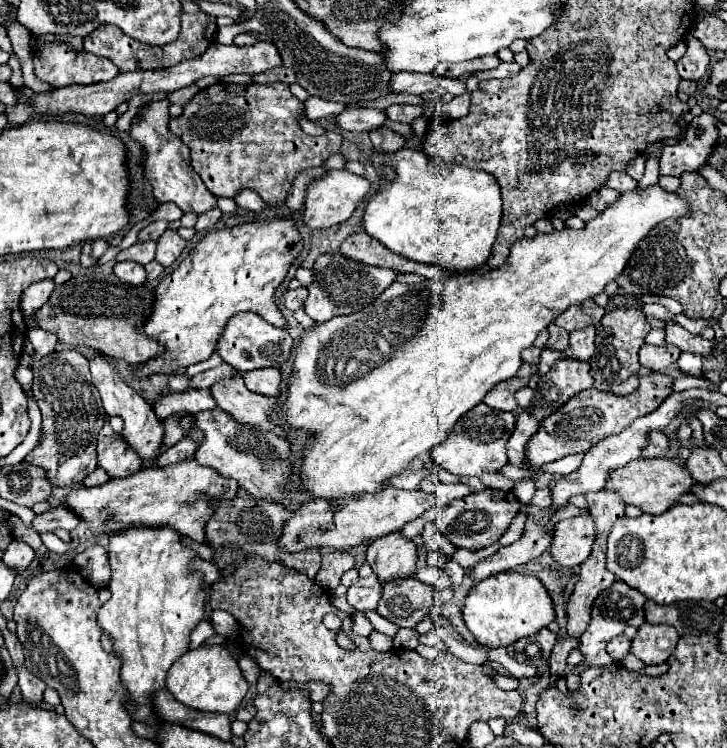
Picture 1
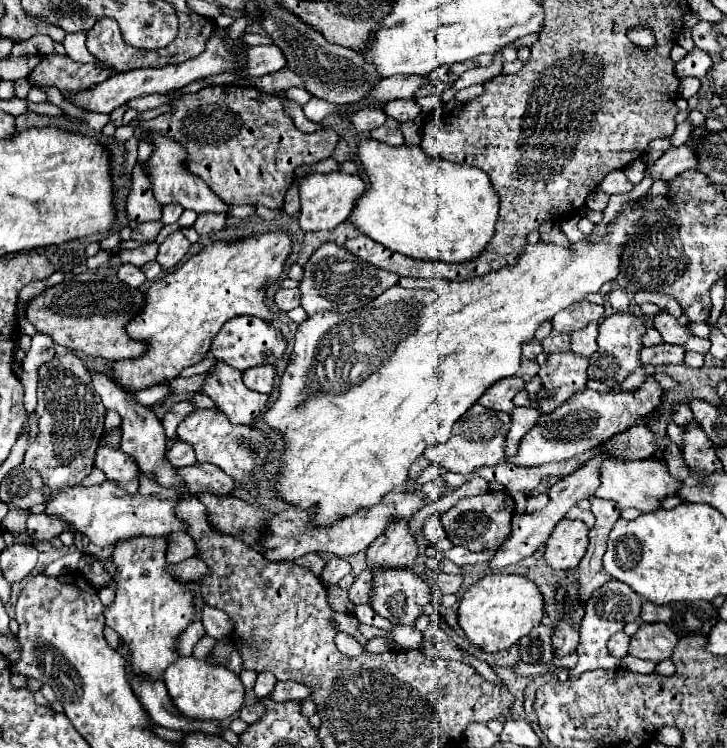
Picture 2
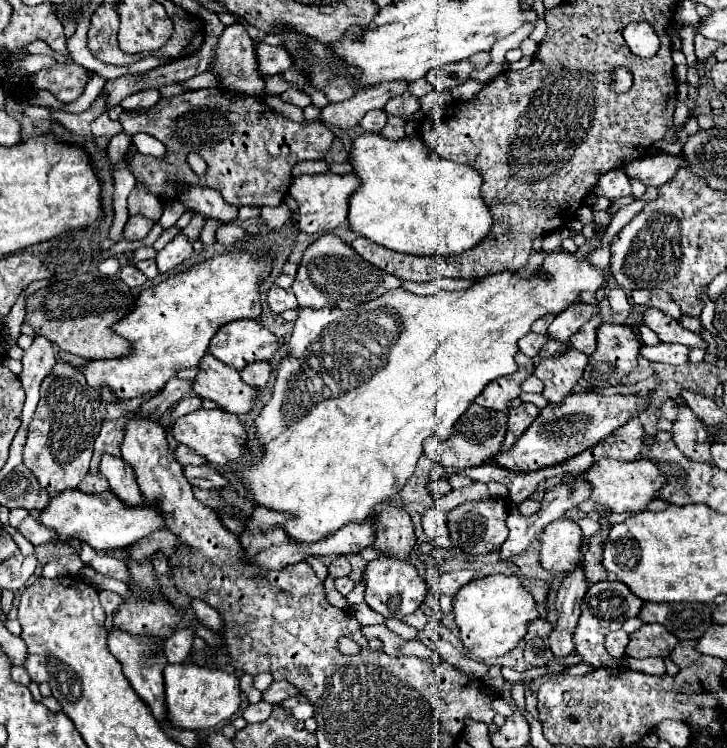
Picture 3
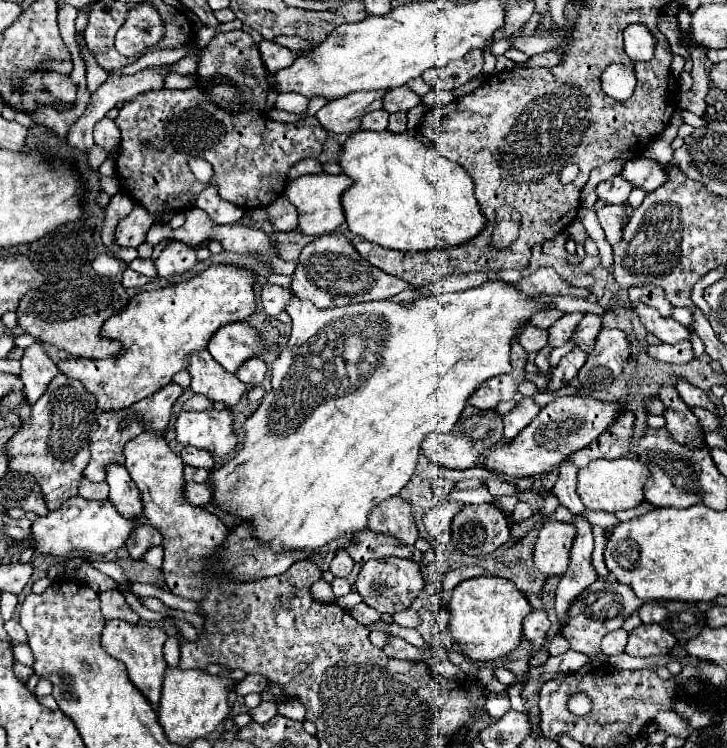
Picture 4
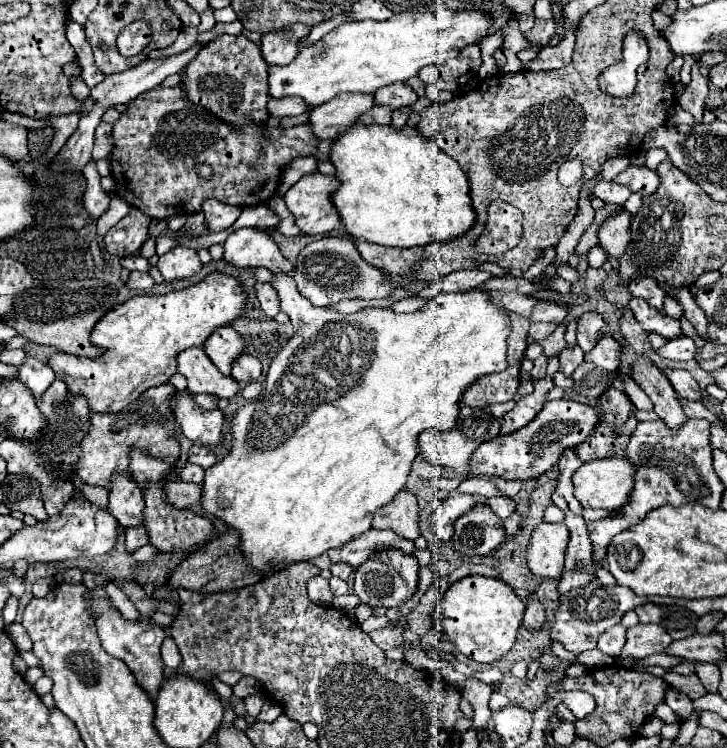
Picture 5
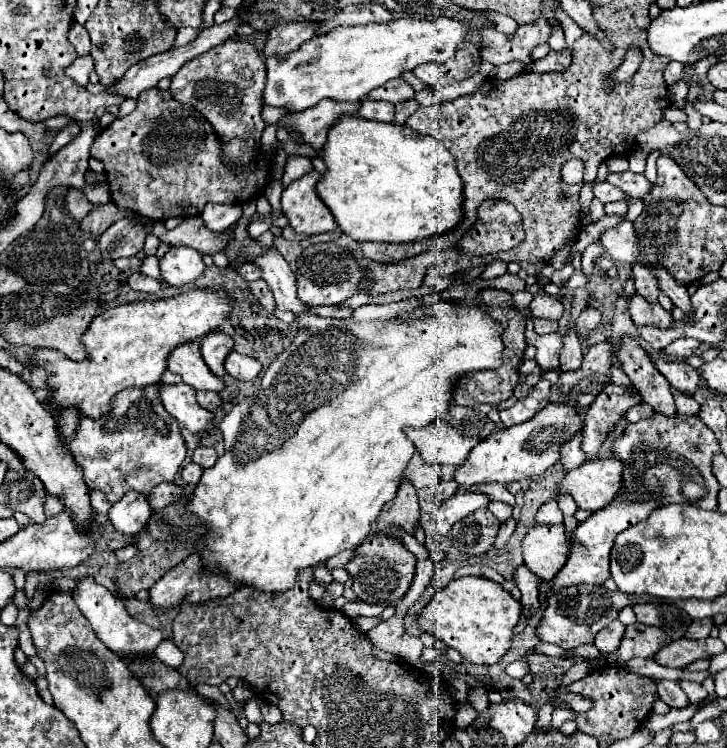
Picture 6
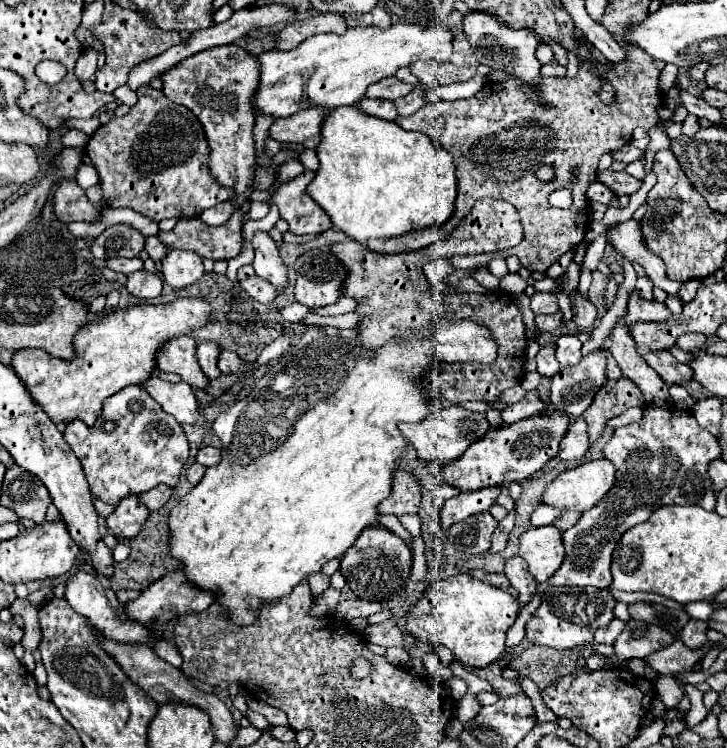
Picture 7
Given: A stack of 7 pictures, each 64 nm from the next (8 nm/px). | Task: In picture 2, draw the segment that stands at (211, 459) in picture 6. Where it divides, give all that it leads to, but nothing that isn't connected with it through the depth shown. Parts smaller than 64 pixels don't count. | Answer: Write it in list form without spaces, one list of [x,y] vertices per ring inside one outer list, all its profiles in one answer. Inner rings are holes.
[[[176,440],[174,446],[172,446],[172,450],[168,450],[168,460],[176,468],[198,462],[196,456],[194,456],[194,452],[192,452],[192,448],[190,448],[190,444],[188,442],[182,442],[182,440]]]

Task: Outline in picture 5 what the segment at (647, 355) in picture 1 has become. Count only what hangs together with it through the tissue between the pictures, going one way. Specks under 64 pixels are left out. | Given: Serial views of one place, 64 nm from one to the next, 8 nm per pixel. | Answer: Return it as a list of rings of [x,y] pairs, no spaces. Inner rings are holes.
[[[680,336],[676,340],[670,340],[666,346],[658,350],[662,358],[670,360],[694,360],[696,358],[696,344],[688,336]]]

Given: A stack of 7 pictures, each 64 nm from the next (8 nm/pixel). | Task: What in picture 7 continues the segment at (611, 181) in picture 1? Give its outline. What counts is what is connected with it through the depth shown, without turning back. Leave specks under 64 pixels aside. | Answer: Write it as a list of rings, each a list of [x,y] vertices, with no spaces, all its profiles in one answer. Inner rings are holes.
[[[592,182],[592,184],[586,188],[586,196],[588,196],[588,200],[592,200],[592,202],[608,204],[614,194],[612,194],[612,190],[610,190],[608,186],[604,186],[604,184],[600,184],[600,182]]]

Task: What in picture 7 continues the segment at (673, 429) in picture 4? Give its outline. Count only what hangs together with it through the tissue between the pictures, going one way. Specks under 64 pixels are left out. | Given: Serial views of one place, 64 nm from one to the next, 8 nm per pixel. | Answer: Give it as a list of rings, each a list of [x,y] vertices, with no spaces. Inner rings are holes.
[[[622,316],[616,320],[616,326],[612,328],[608,338],[612,340],[612,346],[608,350],[616,358],[618,366],[624,372],[624,376],[628,376],[632,382],[636,382],[638,388],[644,392],[646,402],[652,404],[652,406],[670,408],[672,400],[670,400],[666,382],[660,380],[660,376],[638,354],[636,344],[630,336],[630,328],[628,328],[628,324]]]

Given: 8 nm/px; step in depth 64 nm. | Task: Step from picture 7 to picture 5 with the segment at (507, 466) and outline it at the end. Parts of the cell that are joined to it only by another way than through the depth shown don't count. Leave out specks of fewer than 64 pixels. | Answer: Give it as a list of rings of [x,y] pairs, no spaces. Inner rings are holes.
[[[550,400],[532,422],[512,434],[500,434],[476,448],[470,460],[470,476],[498,476],[504,480],[530,480],[542,476],[554,466],[566,448],[582,444],[600,422],[594,406],[572,400]]]

